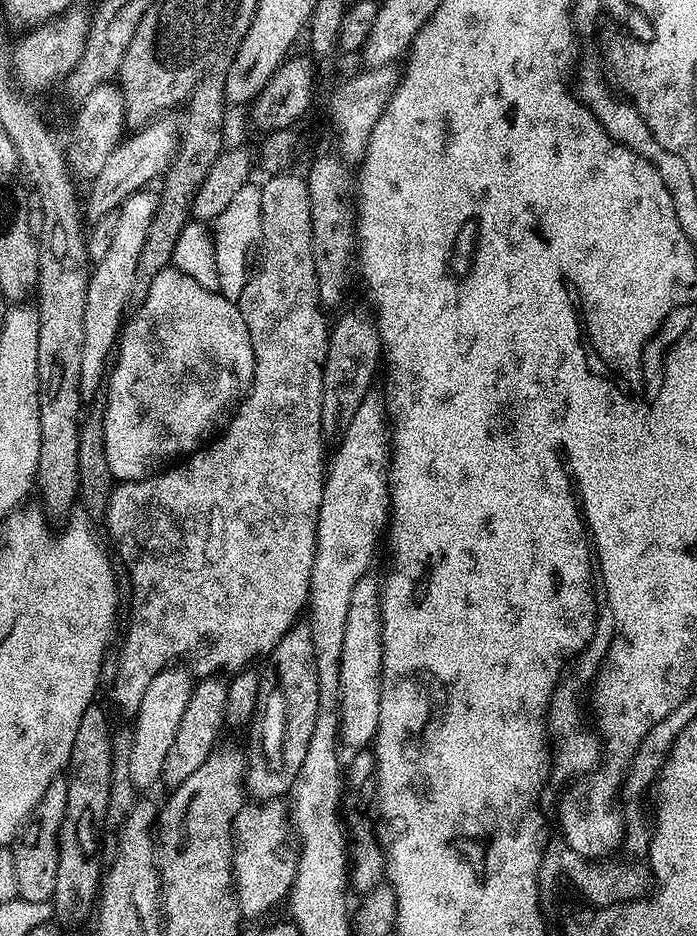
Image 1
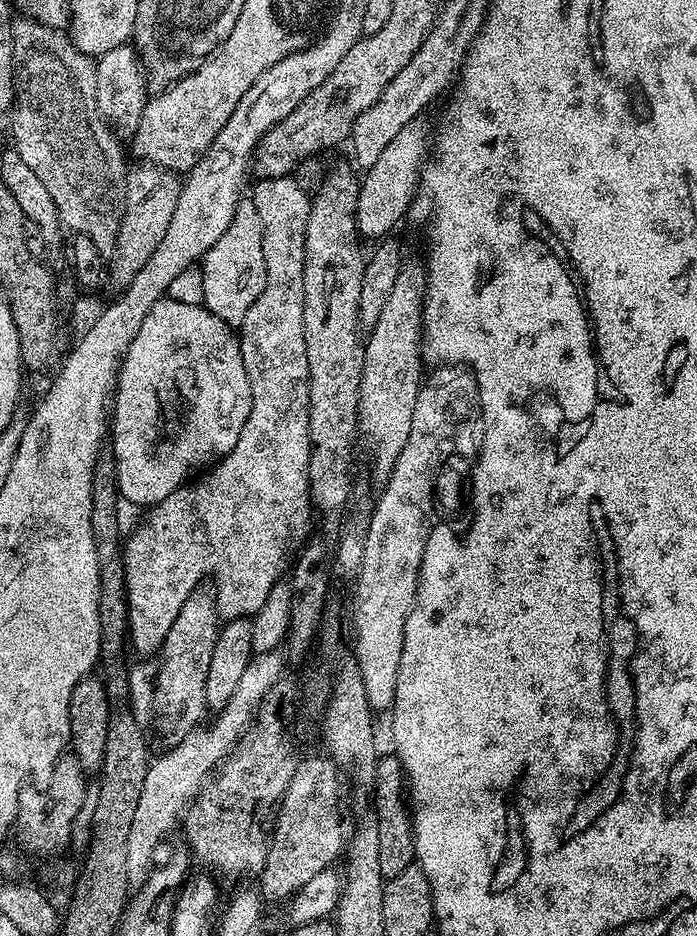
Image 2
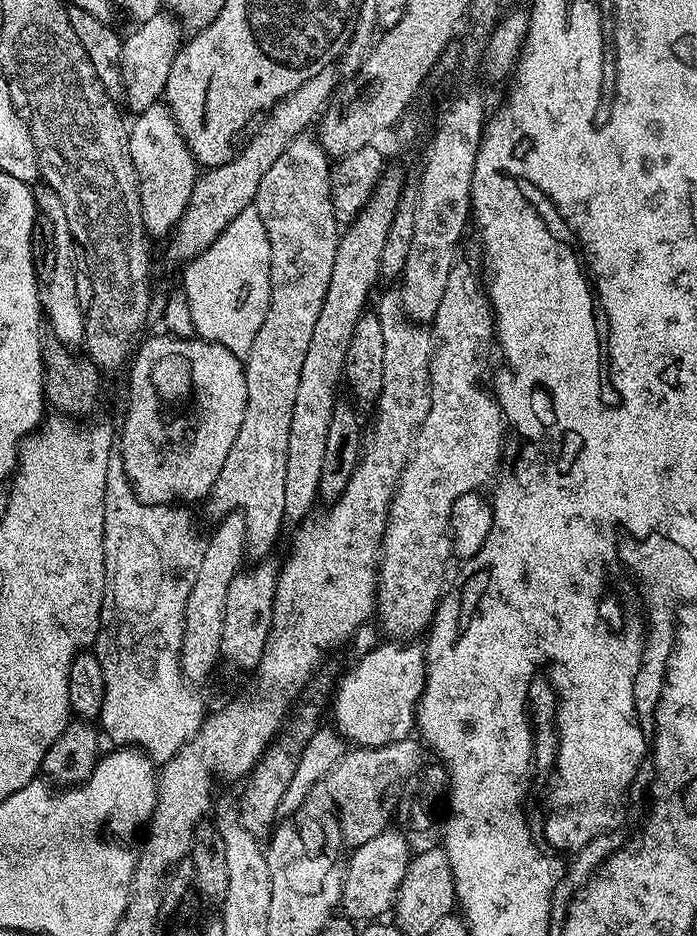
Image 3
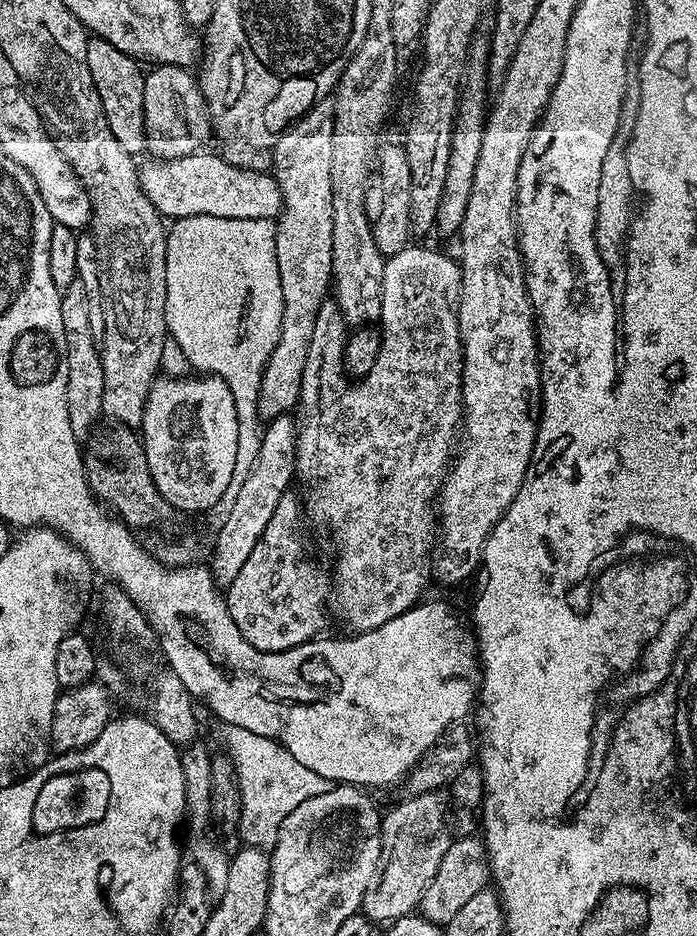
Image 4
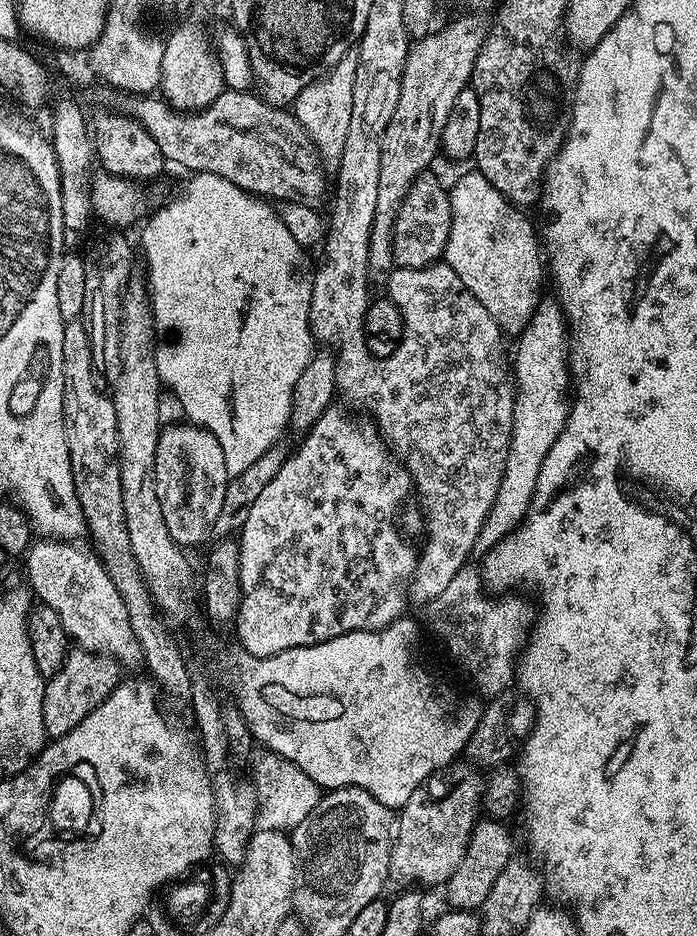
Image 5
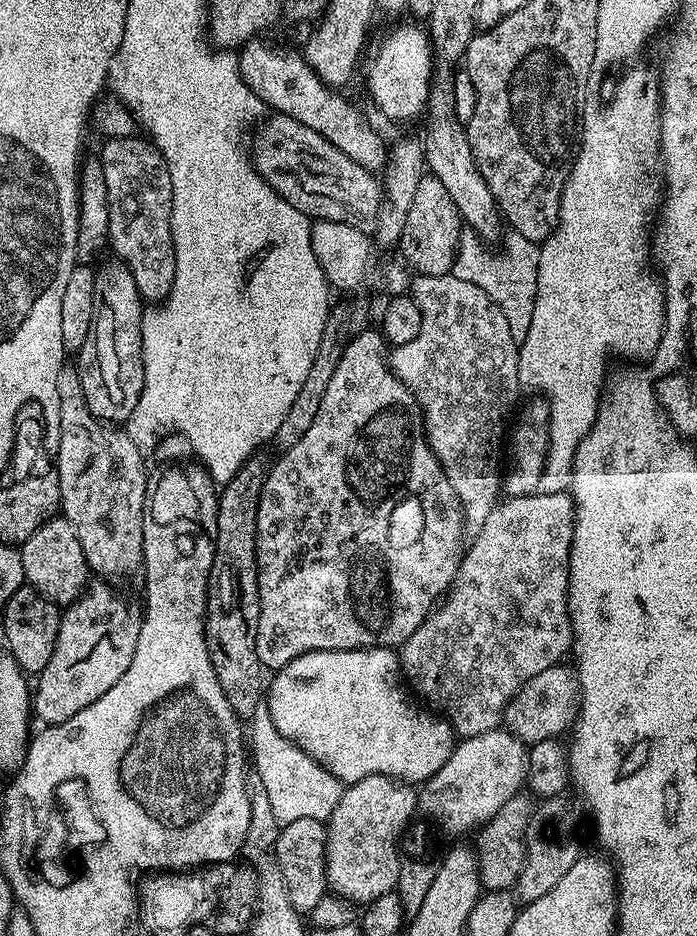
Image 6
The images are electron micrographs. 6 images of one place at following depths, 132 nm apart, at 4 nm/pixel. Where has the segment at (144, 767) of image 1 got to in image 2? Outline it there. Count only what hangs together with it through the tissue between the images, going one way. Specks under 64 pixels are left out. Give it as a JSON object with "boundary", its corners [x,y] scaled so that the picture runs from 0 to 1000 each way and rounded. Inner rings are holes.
{"boundary":[[[283,630],[273,639],[267,639],[261,652],[255,652],[255,660],[250,660],[250,669],[244,669],[230,690],[227,704],[231,705],[231,709],[224,718],[224,726],[221,725],[221,761],[230,764],[230,786],[235,790],[237,800],[261,793],[261,788],[267,788],[267,784],[277,782],[294,768],[296,720],[301,716],[301,703],[307,700],[307,686],[317,672],[317,668],[310,667],[310,662],[313,663],[313,655],[308,640],[300,634],[297,637],[291,630]]]}

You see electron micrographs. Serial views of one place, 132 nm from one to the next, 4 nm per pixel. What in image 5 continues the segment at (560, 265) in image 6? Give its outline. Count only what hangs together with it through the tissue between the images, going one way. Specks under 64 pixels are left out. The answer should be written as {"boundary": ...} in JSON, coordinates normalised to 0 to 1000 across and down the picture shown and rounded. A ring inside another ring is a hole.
{"boundary":[[[798,318],[776,319],[759,344],[745,355],[740,364],[740,397],[737,393],[737,426],[740,433],[735,439],[735,471],[729,478],[729,488],[723,495],[720,515],[703,549],[694,556],[692,566],[680,579],[684,595],[699,594],[720,575],[733,571],[735,565],[750,557],[758,549],[763,530],[769,526],[772,502],[789,485],[789,476],[806,464],[815,450],[818,435],[818,394],[815,378],[818,360]]]}

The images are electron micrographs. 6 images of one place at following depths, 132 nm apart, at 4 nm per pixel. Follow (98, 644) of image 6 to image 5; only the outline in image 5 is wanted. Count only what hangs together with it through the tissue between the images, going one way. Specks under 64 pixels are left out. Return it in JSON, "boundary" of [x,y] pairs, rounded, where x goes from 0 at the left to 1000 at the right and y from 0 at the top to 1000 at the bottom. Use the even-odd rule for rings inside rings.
{"boundary":[[[113,690],[105,691],[92,705],[83,720],[67,723],[60,746],[60,771],[70,787],[93,786],[123,767],[175,729],[175,710],[162,702],[141,697],[126,697]]]}

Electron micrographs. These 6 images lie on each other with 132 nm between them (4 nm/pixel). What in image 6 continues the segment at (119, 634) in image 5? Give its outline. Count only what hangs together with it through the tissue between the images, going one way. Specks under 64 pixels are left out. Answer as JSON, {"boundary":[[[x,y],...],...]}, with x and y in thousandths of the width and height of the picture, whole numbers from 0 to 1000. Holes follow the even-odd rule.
{"boundary":[[[76,553],[55,562],[55,566],[37,575],[29,591],[39,627],[82,647],[106,644],[128,623],[129,608],[118,592],[118,579],[112,579],[112,571],[106,571],[106,562],[100,562],[98,556]]]}

